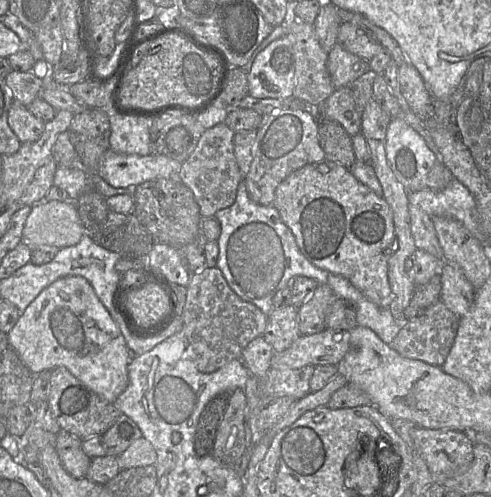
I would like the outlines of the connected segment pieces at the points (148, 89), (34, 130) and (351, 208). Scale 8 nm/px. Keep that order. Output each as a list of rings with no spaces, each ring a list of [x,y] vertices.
[[[165,34],[134,51],[122,82],[120,103],[130,110],[155,110],[169,105],[196,109],[212,98],[220,73],[217,56],[200,50],[181,35]]]
[[[15,100],[8,111],[7,121],[21,143],[37,141],[42,136],[46,124],[35,117],[27,107]]]
[[[324,159],[283,180],[276,189],[273,206],[311,264],[348,279],[375,305],[389,308],[388,261],[397,250],[397,241],[392,212],[383,197],[357,180],[350,169]]]

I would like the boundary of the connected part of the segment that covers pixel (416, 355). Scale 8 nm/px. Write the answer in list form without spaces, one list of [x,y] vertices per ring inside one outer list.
[[[440,300],[421,316],[406,322],[390,347],[404,358],[419,360],[441,367],[445,362],[457,335],[460,318]]]

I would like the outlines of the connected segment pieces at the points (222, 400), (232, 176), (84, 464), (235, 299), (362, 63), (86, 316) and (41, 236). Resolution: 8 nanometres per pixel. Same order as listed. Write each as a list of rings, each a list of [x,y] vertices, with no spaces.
[[[231,393],[218,394],[201,412],[194,433],[194,451],[197,456],[212,455],[217,432],[227,410]]]
[[[224,122],[219,123],[203,132],[194,151],[182,162],[178,179],[192,191],[202,219],[215,217],[219,210],[228,208],[235,202],[238,186],[242,181],[242,173],[234,154],[234,136],[235,132]]]
[[[60,431],[56,435],[56,451],[63,468],[74,478],[84,478],[91,459],[82,450],[82,440]]]
[[[204,268],[189,279],[182,312],[183,333],[188,341],[190,358],[201,373],[212,373],[227,363],[241,359],[244,348],[255,338],[262,337],[268,316],[254,305],[242,301],[228,286],[218,268]]]
[[[336,43],[330,50],[326,67],[335,89],[349,86],[369,70],[369,61],[364,60]]]
[[[82,276],[59,278],[43,289],[23,311],[7,334],[9,346],[34,374],[65,367],[94,393],[114,403],[128,385],[128,364],[133,356],[118,325],[97,297],[92,285]]]
[[[47,201],[32,206],[23,226],[22,242],[31,249],[40,246],[66,248],[76,245],[83,231],[73,201]]]

